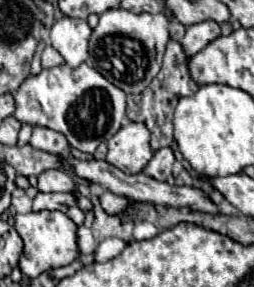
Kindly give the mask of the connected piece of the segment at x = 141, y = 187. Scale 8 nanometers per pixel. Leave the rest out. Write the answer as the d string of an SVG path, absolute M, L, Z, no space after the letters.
M67 157L67 165L79 177L83 177L83 179L95 183L95 185L101 185L103 189L109 189L115 195L125 195L127 199L133 199L133 201L147 201L147 203L153 203L153 205L167 205L167 207L175 207L175 209L185 207L185 209L191 209L191 211L203 211L203 213L211 213L211 215L217 215L219 213L219 207L209 199L209 195L203 193L197 187L177 187L177 185L161 183L161 181L149 179L149 175L145 175L145 173L127 175L127 173L115 169L111 163L97 161L97 159L79 161L79 159L73 159L73 157Z

